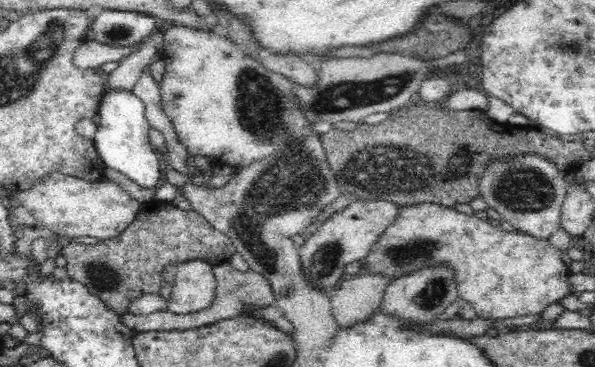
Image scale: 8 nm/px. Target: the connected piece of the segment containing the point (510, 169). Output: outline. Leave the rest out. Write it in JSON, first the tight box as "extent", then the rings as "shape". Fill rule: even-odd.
{"extent":[478,153,569,240],"shape":[[[537,153],[492,157],[490,162],[486,163],[486,170],[482,171],[482,177],[478,179],[478,197],[483,199],[488,208],[498,211],[501,219],[508,221],[516,231],[548,240],[560,228],[561,209],[569,186],[562,177],[563,172],[556,167],[555,163]]]}

